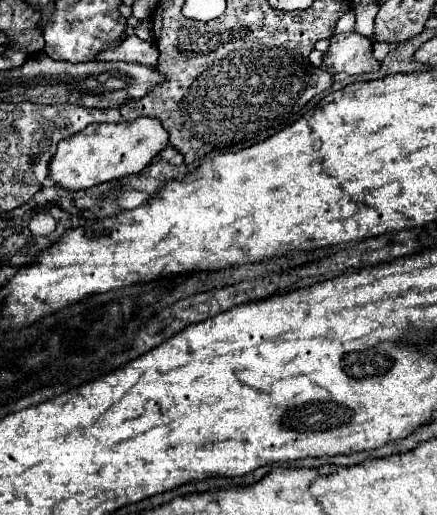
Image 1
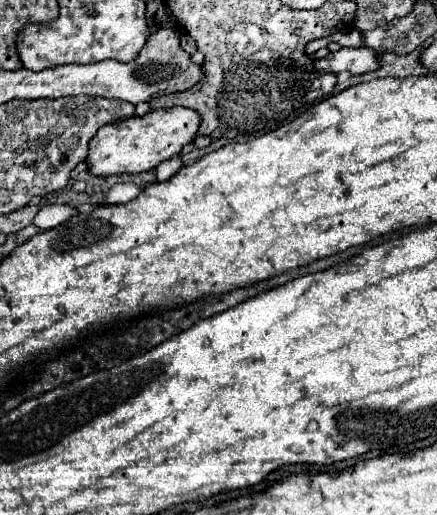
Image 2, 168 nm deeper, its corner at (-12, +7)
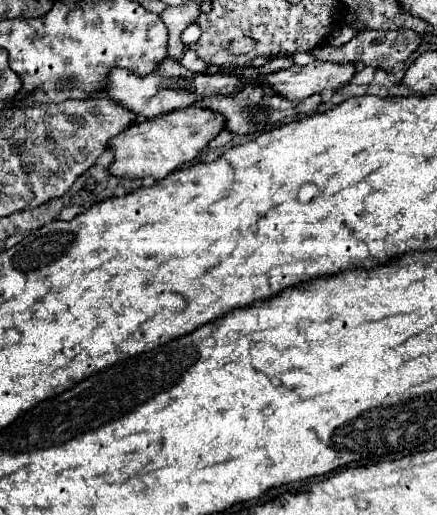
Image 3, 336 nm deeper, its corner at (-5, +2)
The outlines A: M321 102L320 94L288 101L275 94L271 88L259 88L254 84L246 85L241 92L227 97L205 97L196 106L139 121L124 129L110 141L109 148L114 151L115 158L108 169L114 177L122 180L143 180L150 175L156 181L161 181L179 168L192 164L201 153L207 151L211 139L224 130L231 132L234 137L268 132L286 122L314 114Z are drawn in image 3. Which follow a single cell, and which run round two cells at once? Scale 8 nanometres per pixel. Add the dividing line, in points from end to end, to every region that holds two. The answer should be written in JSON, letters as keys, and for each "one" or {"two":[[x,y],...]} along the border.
{"A":{"two":[[197,105],[206,106],[216,112],[220,112],[225,117],[226,129]]}}

